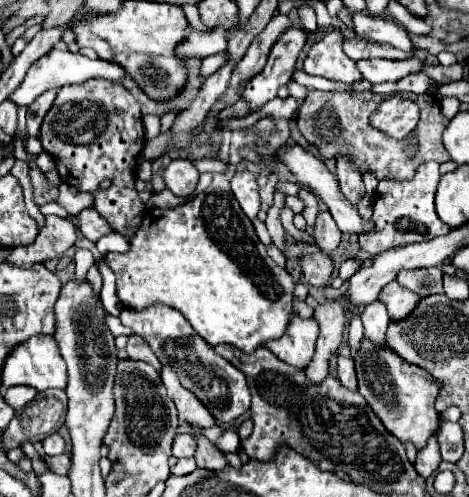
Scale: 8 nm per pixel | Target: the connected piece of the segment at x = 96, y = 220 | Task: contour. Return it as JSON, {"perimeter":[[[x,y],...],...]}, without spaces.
{"perimeter":[[[87,208],[83,214],[79,214],[77,220],[79,220],[79,230],[91,242],[97,242],[101,236],[113,232],[111,226],[107,226],[107,220],[95,208]]]}

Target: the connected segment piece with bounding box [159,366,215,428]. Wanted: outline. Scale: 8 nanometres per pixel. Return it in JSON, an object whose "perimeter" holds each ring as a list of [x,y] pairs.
{"perimeter":[[[163,366],[159,376],[163,380],[163,386],[167,388],[167,396],[175,402],[177,416],[181,422],[187,422],[187,424],[199,426],[199,428],[211,428],[215,424],[215,418],[209,414],[209,410],[203,406],[203,402],[199,402],[199,398],[195,394],[191,394],[187,388],[181,386],[179,376],[175,374],[175,370],[171,366]]]}

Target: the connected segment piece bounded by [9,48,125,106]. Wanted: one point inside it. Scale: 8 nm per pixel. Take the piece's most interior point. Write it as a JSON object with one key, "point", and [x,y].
{"point":[59,68]}

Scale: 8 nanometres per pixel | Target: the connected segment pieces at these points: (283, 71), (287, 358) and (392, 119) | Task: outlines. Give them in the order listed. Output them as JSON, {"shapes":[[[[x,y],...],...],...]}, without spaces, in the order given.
{"shapes":[[[[293,28],[271,48],[267,66],[261,74],[257,74],[243,90],[243,100],[249,106],[249,114],[263,108],[269,100],[277,96],[277,88],[287,84],[293,76],[293,68],[301,48],[305,46],[309,32]]],[[[293,314],[287,334],[275,342],[267,342],[267,348],[289,366],[307,368],[307,364],[315,354],[317,334],[319,334],[319,326],[315,326],[315,318],[303,320]]],[[[391,96],[379,104],[369,120],[373,128],[381,130],[393,140],[401,140],[416,127],[419,118],[419,106],[413,100]]]]}

